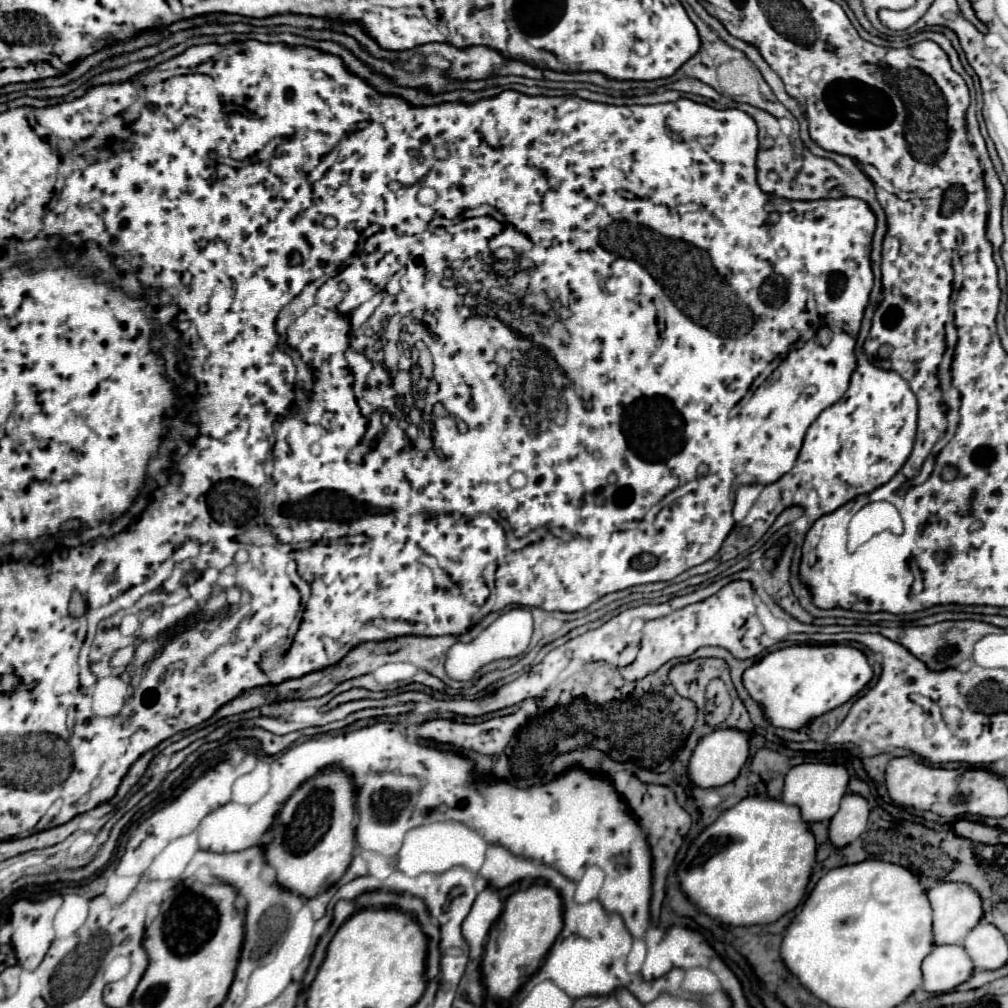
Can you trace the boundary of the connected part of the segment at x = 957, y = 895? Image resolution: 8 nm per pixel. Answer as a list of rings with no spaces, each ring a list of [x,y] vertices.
[[[938,883],[928,889],[928,899],[934,909],[934,941],[936,945],[942,943],[962,943],[966,935],[980,923],[984,909],[980,895],[968,883]]]

